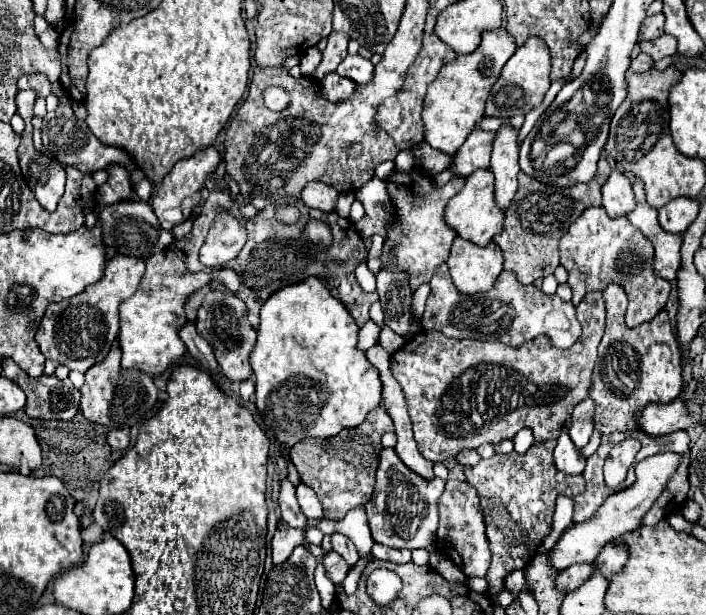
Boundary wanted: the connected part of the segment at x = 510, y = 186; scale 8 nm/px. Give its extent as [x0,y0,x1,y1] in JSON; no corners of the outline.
[491,127,519,211]

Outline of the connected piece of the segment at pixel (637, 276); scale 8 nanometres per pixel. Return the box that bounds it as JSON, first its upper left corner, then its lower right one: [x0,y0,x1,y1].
[559,207,671,327]

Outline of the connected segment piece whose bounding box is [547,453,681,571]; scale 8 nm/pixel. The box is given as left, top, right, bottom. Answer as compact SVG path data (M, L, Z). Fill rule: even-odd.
M661 453L661 455L653 455L653 457L647 457L647 459L639 461L635 465L637 481L631 487L609 495L605 499L605 503L593 513L593 517L589 517L583 523L571 525L571 527L567 527L563 531L563 535L559 537L559 541L547 553L549 555L549 565L553 569L557 569L557 571L565 571L573 563L589 563L589 561L595 561L595 557L599 555L599 551L609 541L613 541L615 537L621 537L627 531L639 529L641 527L641 517L651 509L653 501L661 495L661 489L665 489L669 477L673 477L679 459L681 457L677 457L677 453Z

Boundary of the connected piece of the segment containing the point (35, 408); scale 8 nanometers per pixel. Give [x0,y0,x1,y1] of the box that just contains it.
[3,359,79,421]

